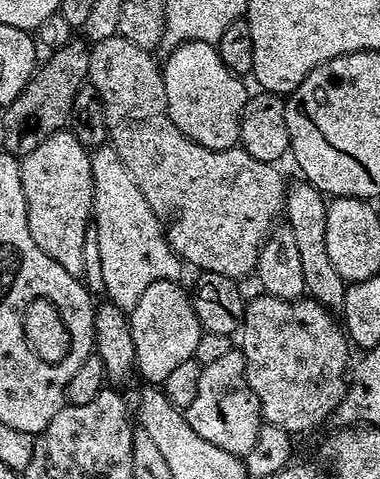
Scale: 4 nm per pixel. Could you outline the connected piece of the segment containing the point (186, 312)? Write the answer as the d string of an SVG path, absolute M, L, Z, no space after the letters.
M158 282L149 284L141 295L141 300L129 311L133 348L135 349L135 370L147 384L161 384L173 372L185 364L185 360L195 358L199 346L201 327L197 312L191 303L191 295L182 290L179 282Z

